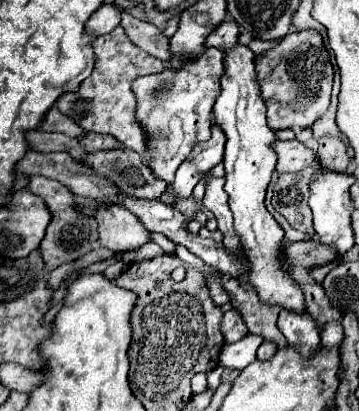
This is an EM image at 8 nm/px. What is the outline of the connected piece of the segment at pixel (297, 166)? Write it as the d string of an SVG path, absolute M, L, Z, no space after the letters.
M278 141L274 149L278 155L278 165L276 165L278 173L302 171L304 167L312 165L316 159L316 153L300 141Z

